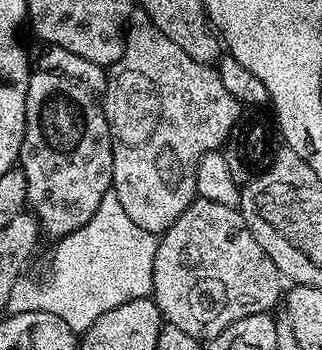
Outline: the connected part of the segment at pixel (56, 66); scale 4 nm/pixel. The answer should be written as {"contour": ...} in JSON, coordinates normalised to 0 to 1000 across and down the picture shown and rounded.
{"contour":[[[158,131],[155,157],[134,163],[121,180],[102,183],[93,229],[87,231],[87,277],[81,280],[81,366],[75,369],[75,403],[56,440],[62,486],[75,494],[75,511],[87,517],[87,563],[81,566],[90,600],[118,631],[118,646],[146,671],[189,677],[248,654],[311,597],[311,574],[323,574],[329,557],[345,554],[354,517],[354,440],[348,437],[348,403],[342,400],[342,371],[329,343],[329,309],[323,303],[323,274],[329,269],[332,206],[304,191],[286,174],[261,174],[261,163],[236,163],[236,151],[211,151],[211,140],[186,140]]]}

